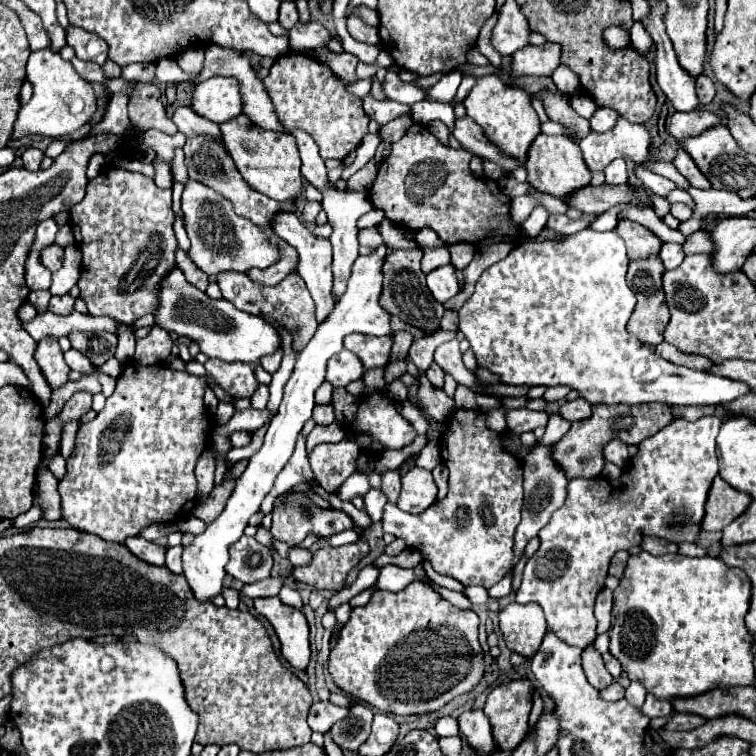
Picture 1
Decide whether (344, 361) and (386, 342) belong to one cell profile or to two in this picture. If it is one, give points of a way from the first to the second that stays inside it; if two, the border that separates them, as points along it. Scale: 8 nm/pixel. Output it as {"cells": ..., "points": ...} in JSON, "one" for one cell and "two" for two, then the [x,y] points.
{"cells":"two","points":[[343,348],[346,348],[348,349],[348,351],[351,351],[354,355],[357,355],[357,358],[360,358],[361,362],[364,364],[365,370]]}

